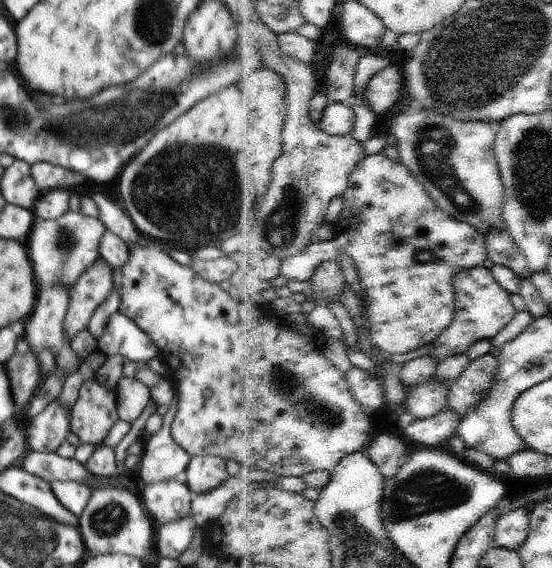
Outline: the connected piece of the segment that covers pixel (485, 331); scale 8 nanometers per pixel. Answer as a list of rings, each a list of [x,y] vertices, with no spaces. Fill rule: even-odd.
[[[481,265],[463,269],[455,278],[457,312],[451,326],[437,337],[430,346],[430,355],[444,363],[447,359],[467,355],[474,344],[484,340],[493,340],[503,328],[507,328],[517,316],[516,304],[513,304],[512,293],[497,280],[494,269]]]

